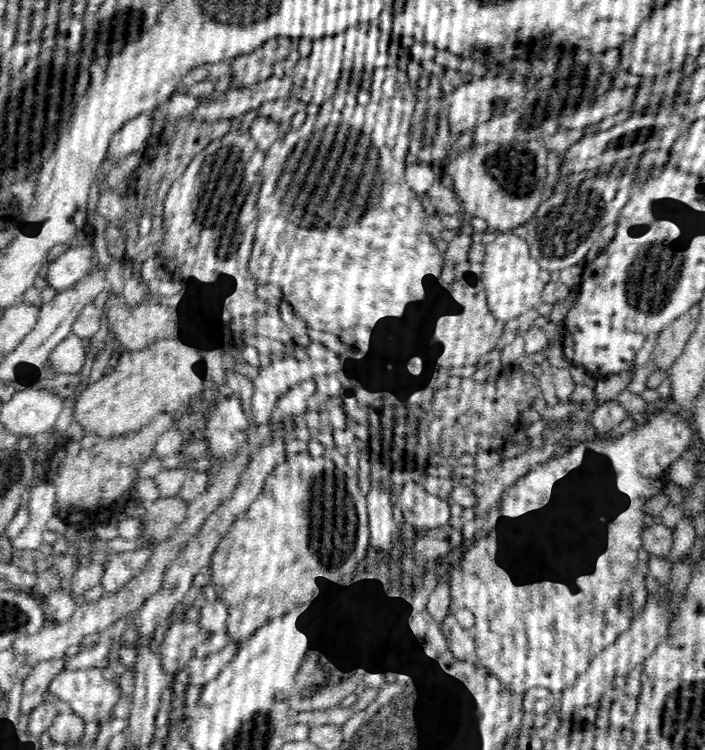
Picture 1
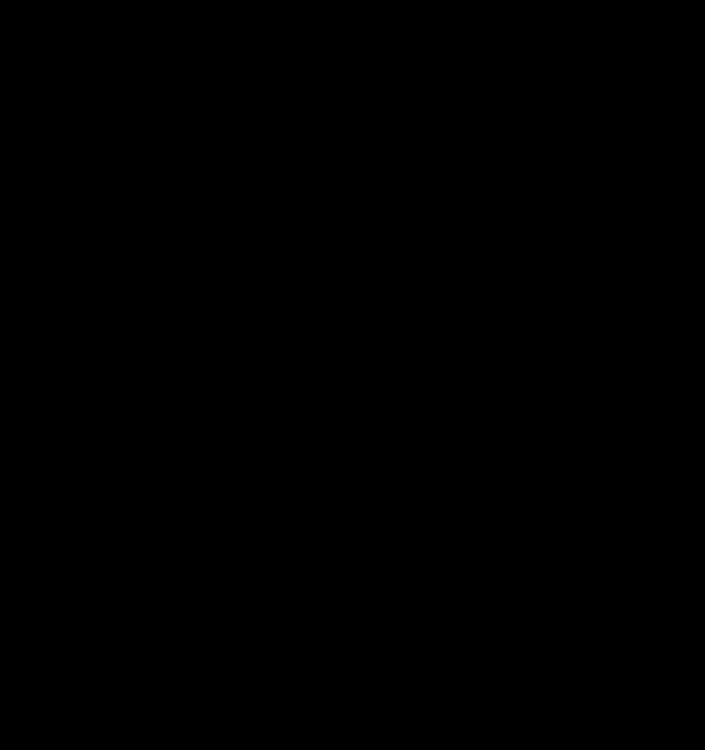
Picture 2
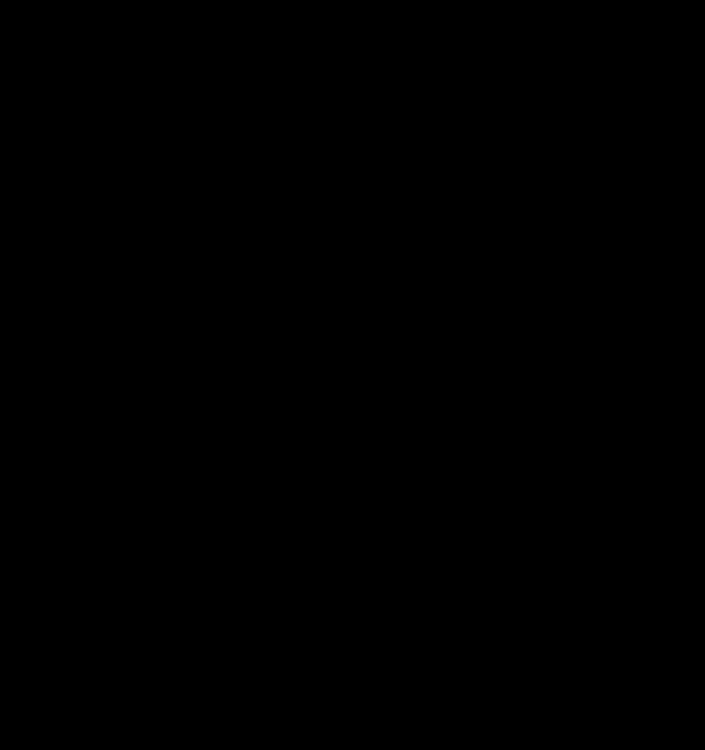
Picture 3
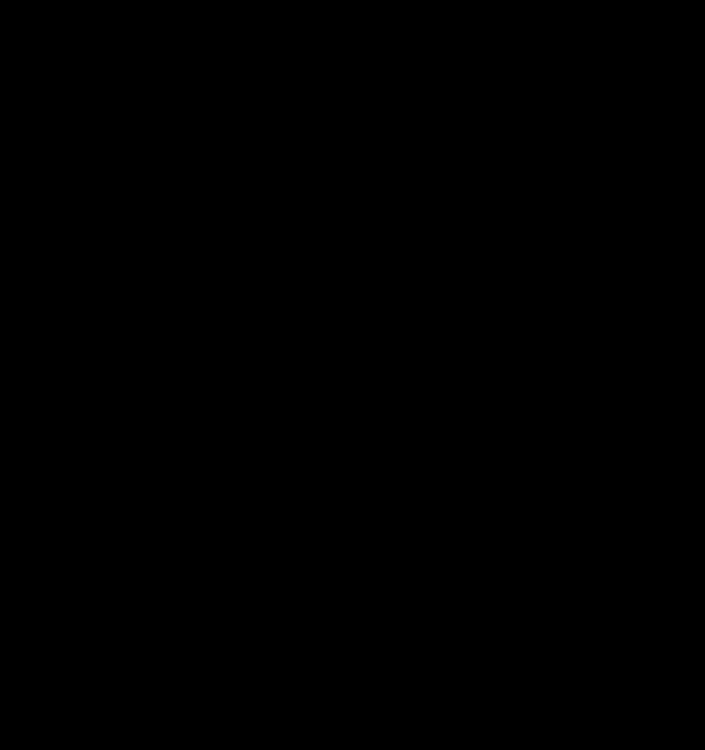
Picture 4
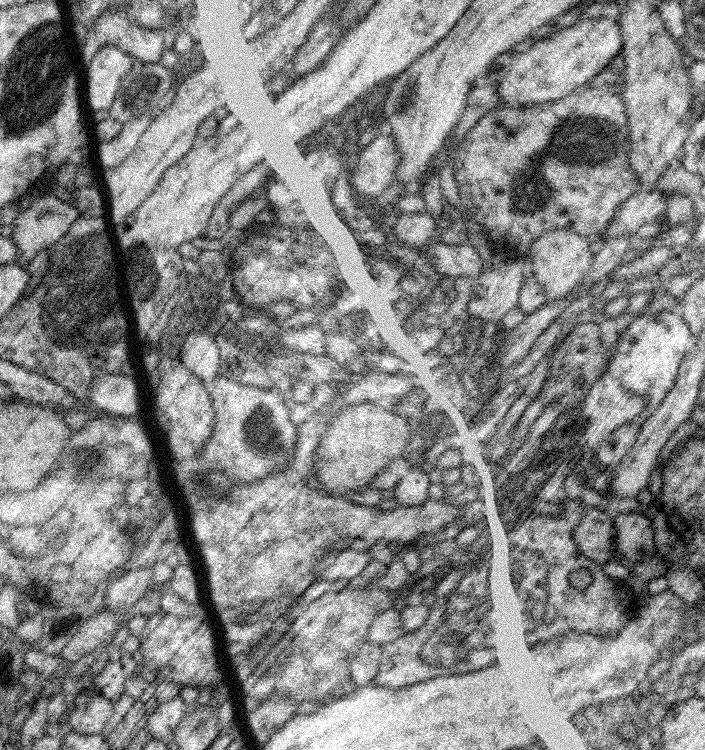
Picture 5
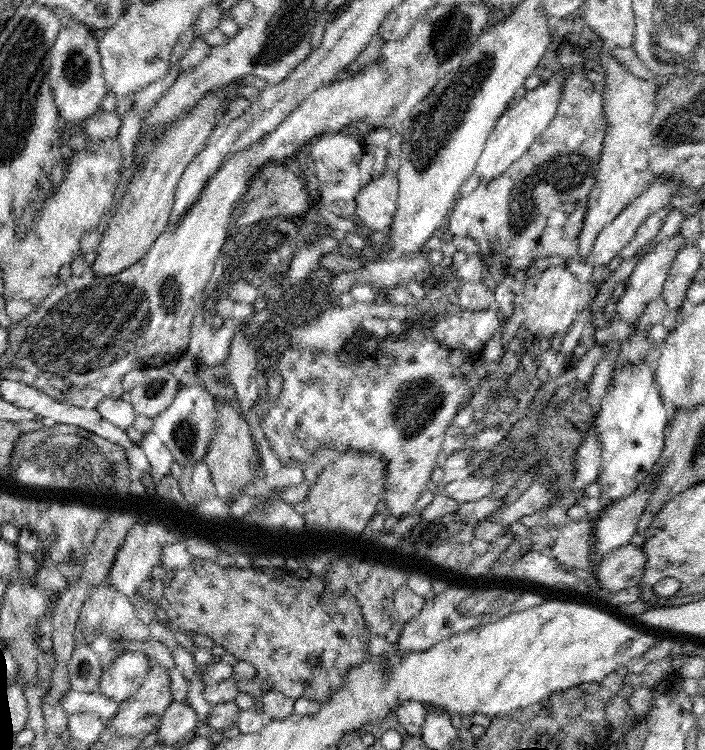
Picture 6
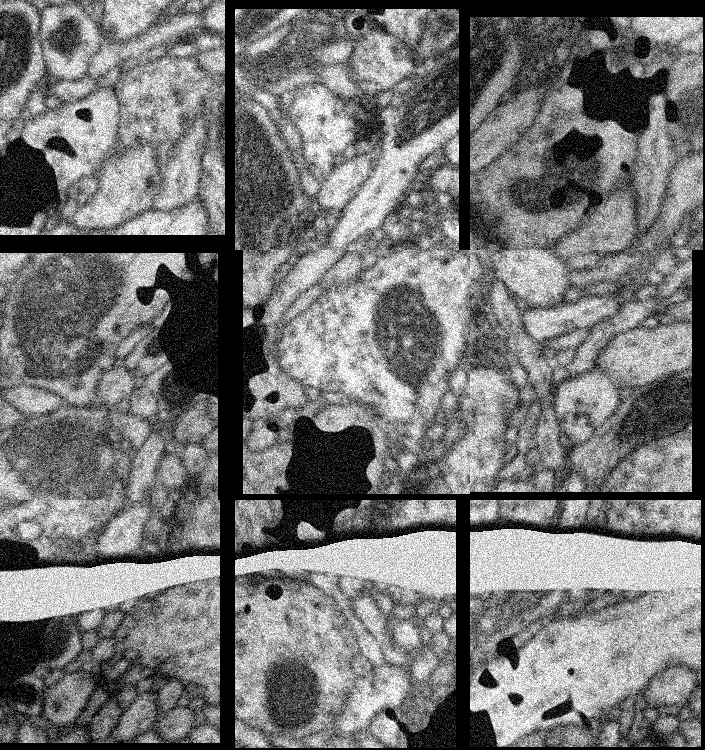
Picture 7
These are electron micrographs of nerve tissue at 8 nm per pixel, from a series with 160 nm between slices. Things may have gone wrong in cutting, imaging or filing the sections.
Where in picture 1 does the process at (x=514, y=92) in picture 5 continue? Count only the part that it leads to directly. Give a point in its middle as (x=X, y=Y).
(x=673, y=37)

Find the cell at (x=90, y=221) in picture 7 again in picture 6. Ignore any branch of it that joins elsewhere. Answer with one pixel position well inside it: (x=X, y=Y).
(x=144, y=212)

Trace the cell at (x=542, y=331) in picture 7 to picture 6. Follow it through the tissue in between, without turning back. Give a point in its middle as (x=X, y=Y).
(x=649, y=277)

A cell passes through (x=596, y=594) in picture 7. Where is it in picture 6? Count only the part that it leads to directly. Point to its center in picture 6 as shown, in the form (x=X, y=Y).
(x=621, y=570)

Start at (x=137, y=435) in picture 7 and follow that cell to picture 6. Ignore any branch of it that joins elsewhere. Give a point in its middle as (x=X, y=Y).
(x=62, y=413)

